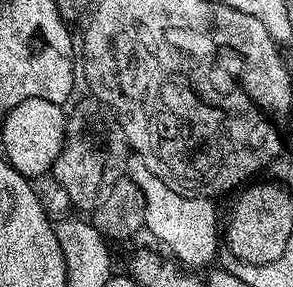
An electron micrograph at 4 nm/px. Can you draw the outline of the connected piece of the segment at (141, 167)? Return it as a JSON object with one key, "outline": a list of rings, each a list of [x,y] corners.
{"outline":[[[136,155],[130,156],[128,162],[127,176],[139,187],[139,191],[143,191],[143,199],[147,203],[147,215],[145,216],[145,229],[153,232],[167,248],[170,249],[172,256],[178,262],[187,267],[197,267],[193,265],[205,265],[209,267],[218,260],[219,248],[217,249],[217,241],[219,245],[219,225],[217,229],[217,209],[212,200],[208,197],[184,197],[181,193],[175,192],[170,185],[163,183],[163,179],[159,179],[159,175],[155,171],[151,171],[151,167],[147,167],[147,163],[143,163],[143,159]]]}

